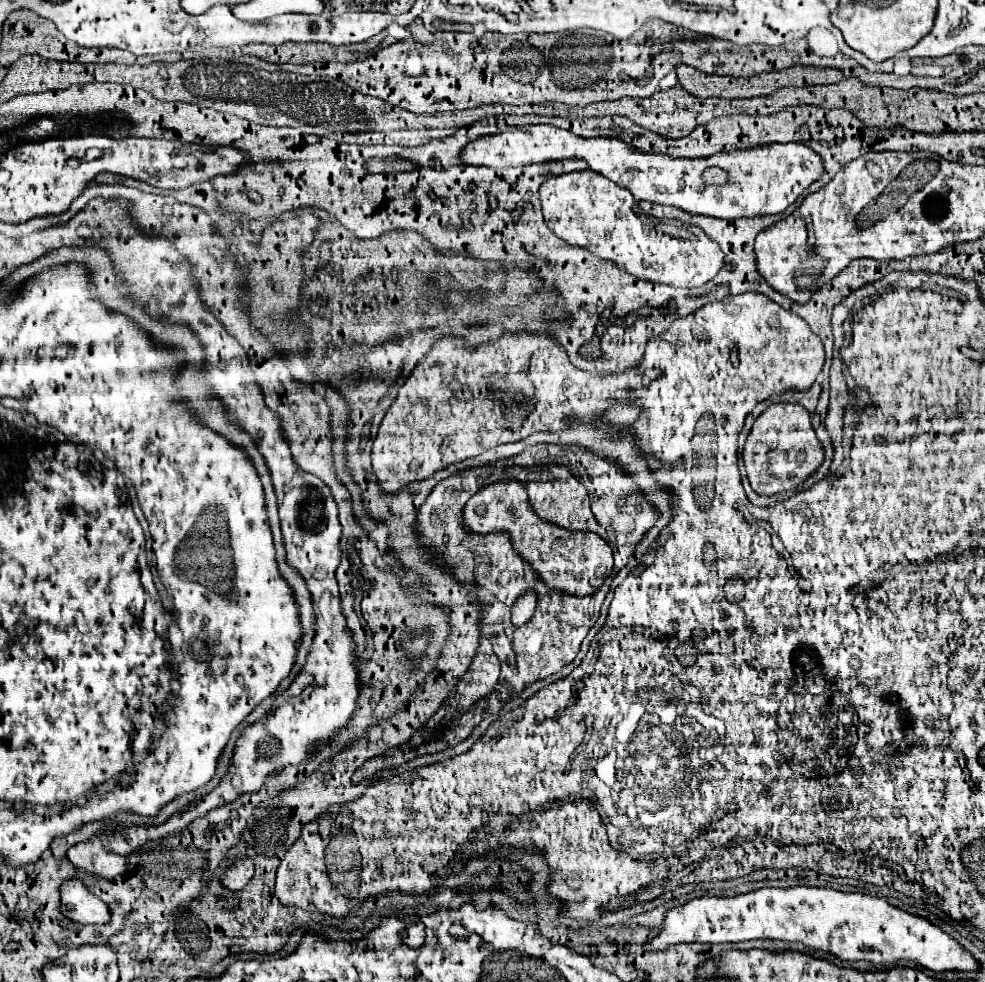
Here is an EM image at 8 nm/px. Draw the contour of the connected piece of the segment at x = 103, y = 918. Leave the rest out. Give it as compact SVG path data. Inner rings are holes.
M72 878L62 884L62 914L78 924L106 924L110 912L106 904L90 894L80 878Z

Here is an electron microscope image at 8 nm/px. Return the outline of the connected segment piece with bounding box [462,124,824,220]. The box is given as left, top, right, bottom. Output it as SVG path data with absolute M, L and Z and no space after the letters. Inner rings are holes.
M512 126L502 134L484 136L470 142L464 150L462 162L472 166L486 166L492 170L524 168L530 164L558 162L558 160L584 160L594 172L610 178L618 186L626 186L640 202L668 204L690 214L704 214L712 218L754 218L766 214L782 214L796 198L816 182L824 164L820 156L804 144L770 144L752 150L734 150L710 158L686 160L670 158L666 154L646 154L634 150L616 138L578 138L568 130L556 126ZM718 166L728 174L726 184L710 186L702 180L706 168Z

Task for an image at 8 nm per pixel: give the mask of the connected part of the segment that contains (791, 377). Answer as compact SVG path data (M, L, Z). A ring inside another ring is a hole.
M746 292L740 296L730 296L722 302L706 304L696 310L696 314L688 316L688 320L676 320L674 328L688 324L690 318L696 322L694 326L706 328L708 336L712 336L710 340L728 342L730 358L734 358L735 352L738 353L738 365L732 366L732 384L726 384L726 408L702 408L702 414L710 416L716 412L734 412L736 416L726 423L726 438L738 438L745 417L758 402L766 402L770 396L782 392L806 392L822 370L822 340L810 330L806 320L774 304L764 294ZM738 322L742 322L742 326L738 326Z

